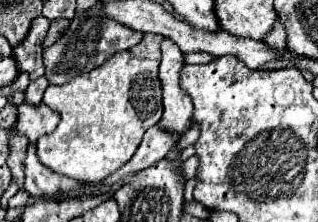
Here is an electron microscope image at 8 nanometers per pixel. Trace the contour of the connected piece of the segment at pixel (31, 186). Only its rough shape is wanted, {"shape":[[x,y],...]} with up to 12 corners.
{"shape":[[28,147],[26,191],[34,199],[82,187],[66,175],[44,167]]}

